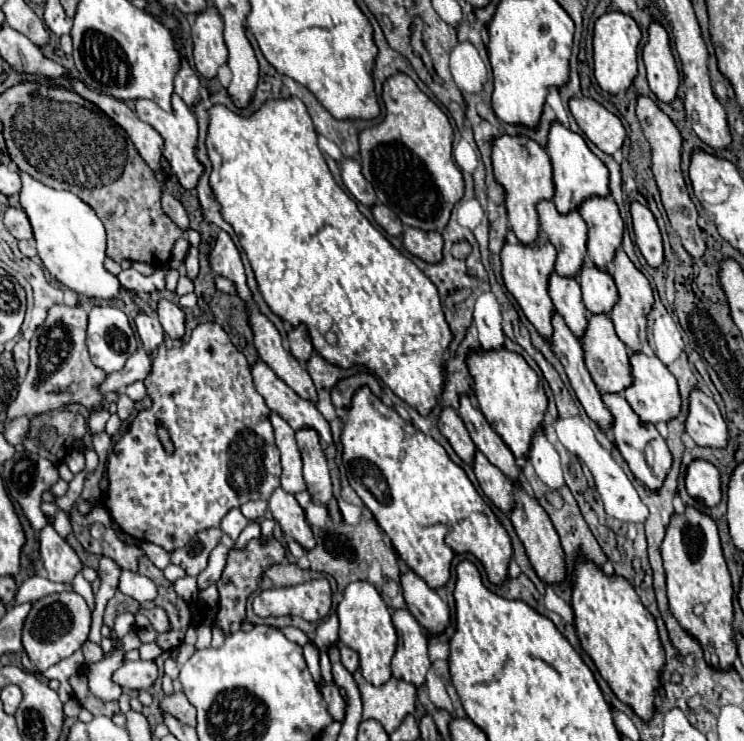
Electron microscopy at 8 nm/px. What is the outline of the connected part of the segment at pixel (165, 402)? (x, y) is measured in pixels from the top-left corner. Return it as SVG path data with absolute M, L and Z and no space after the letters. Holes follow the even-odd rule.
M202 323L180 347L162 345L158 353L154 353L152 371L144 383L148 395L152 397L152 407L136 415L130 429L114 445L108 459L110 487L104 503L122 531L140 541L160 545L166 551L174 551L186 545L194 533L220 527L222 517L230 509L240 507L250 499L270 499L272 491L280 487L282 473L282 467L278 465L278 447L274 445L270 425L270 409L266 409L262 395L254 389L246 357L232 345L220 325ZM156 421L162 421L172 435L176 447L172 455L168 455L158 441Z

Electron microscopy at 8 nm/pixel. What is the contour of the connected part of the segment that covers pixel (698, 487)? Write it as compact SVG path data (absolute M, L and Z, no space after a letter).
M692 461L686 473L686 489L692 499L704 503L706 507L716 507L722 499L720 473L708 461Z

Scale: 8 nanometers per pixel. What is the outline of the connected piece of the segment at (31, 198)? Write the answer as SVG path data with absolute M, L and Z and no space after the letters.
M20 173L22 189L20 189L20 205L26 211L38 255L44 267L56 277L62 285L84 293L96 299L112 299L118 295L120 285L118 279L104 269L106 259L106 231L96 211L86 205L78 195L70 191L52 189L28 173Z

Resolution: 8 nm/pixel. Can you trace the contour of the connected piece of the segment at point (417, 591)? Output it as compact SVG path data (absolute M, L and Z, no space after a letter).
M410 569L400 573L400 585L404 591L406 607L410 613L414 613L414 617L418 617L420 625L428 633L442 633L448 627L450 611L440 595Z

